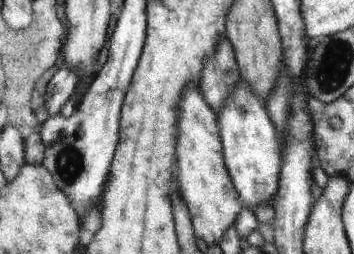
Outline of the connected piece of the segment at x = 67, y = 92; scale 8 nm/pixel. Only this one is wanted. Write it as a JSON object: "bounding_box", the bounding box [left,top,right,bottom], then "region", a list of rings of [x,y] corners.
{"bounding_box":[44,67,78,115],"region":[[[60,67],[46,85],[44,103],[50,115],[60,114],[60,109],[75,93],[78,76],[69,67]]]}

